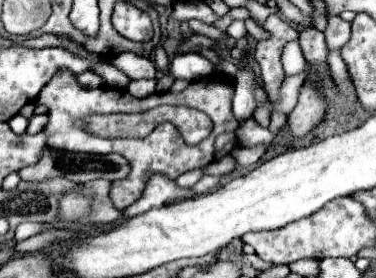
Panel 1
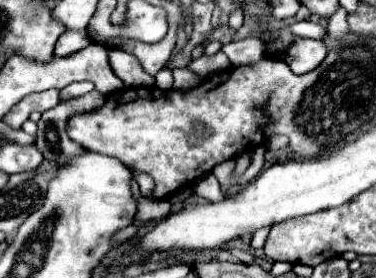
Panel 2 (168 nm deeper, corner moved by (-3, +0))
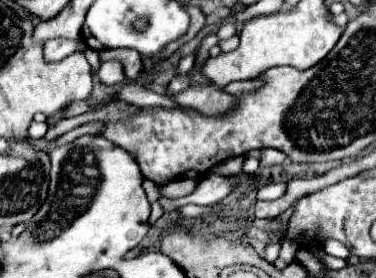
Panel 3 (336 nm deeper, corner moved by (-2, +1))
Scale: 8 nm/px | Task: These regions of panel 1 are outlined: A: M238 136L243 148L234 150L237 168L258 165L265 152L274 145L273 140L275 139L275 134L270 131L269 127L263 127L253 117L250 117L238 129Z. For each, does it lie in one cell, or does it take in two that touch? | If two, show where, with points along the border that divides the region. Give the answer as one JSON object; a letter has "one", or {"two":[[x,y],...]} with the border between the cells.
{"A":{"two":[[243,146],[266,143],[270,147]]}}

